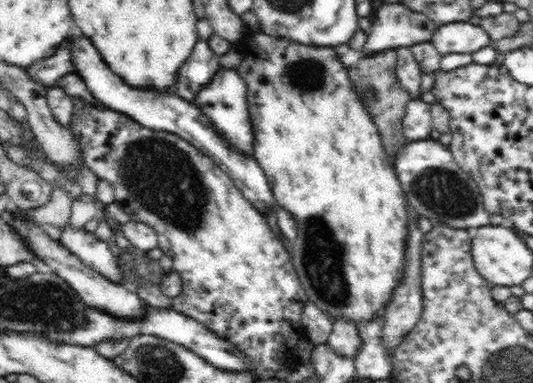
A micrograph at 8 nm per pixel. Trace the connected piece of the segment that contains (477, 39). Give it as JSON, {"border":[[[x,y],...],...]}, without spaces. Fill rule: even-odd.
{"border":[[[450,22],[438,26],[431,39],[442,56],[452,53],[472,55],[474,51],[493,43],[487,31],[470,22]]]}

